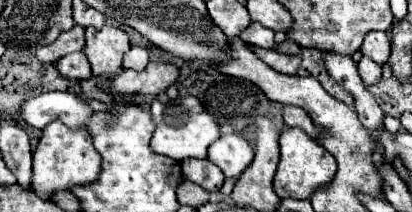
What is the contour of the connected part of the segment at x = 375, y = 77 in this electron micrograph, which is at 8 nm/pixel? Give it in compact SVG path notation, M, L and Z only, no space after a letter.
M362 57L362 61L358 63L358 75L362 77L362 81L366 85L374 85L382 79L382 67L378 63L374 63L368 57Z

